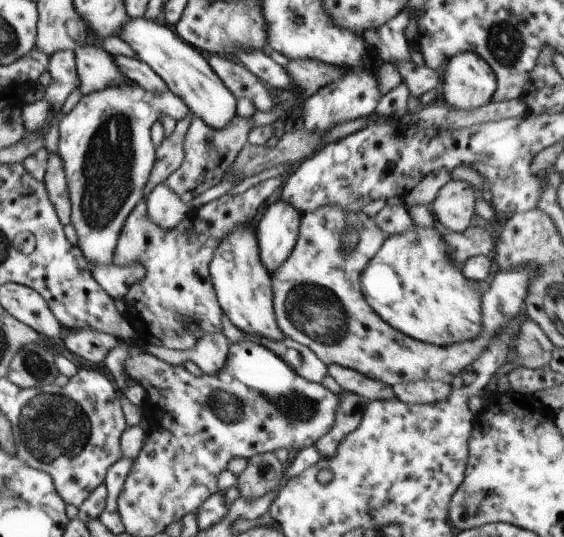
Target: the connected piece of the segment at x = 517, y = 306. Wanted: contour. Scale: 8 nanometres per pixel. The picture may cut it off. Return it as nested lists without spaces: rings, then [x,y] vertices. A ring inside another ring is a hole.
[[[326,206],[303,213],[294,251],[278,267],[278,271],[271,275],[278,329],[286,338],[312,349],[327,366],[343,365],[396,389],[402,383],[425,379],[451,385],[454,377],[470,367],[488,349],[498,329],[502,329],[512,319],[524,317],[525,299],[538,266],[528,263],[499,271],[482,295],[480,337],[439,346],[416,341],[396,331],[378,317],[364,299],[360,285],[361,273],[386,238],[373,217],[363,212],[350,213],[340,207]],[[348,227],[356,227],[360,231],[360,241],[350,251],[342,245],[342,235]]]

